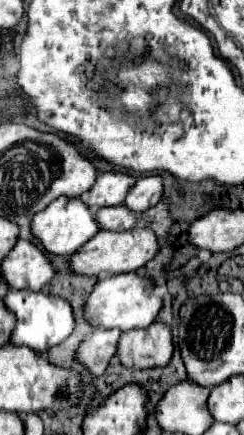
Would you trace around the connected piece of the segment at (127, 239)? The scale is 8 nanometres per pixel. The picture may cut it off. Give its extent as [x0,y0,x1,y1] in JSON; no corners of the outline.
[69,230,157,276]

